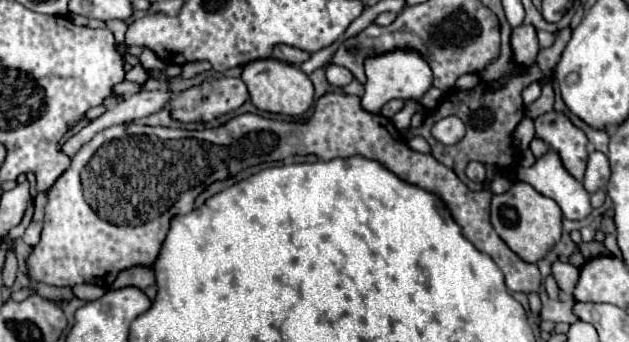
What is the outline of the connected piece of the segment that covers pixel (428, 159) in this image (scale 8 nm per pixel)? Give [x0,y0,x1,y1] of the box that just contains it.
[27,93,541,293]

